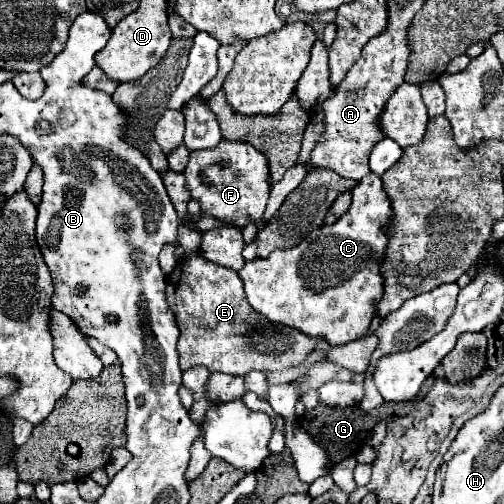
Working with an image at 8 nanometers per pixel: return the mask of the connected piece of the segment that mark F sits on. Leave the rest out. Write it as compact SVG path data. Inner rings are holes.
M222 139L214 149L200 149L198 153L190 153L184 177L192 199L202 205L202 215L210 215L238 229L244 229L250 221L262 221L272 187L270 171L266 155L254 149L250 143Z

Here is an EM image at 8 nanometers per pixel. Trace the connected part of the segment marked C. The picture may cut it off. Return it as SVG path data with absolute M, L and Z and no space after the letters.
M366 175L354 189L352 189L352 205L350 209L334 223L322 225L314 229L302 243L294 249L276 249L266 259L248 261L240 269L240 279L244 281L244 291L248 303L270 319L272 323L294 327L306 335L322 335L330 345L344 345L358 337L364 337L370 329L374 319L374 303L382 297L382 277L380 277L380 261L384 259L386 235L384 225L390 221L390 201L382 189L382 181L378 175Z

